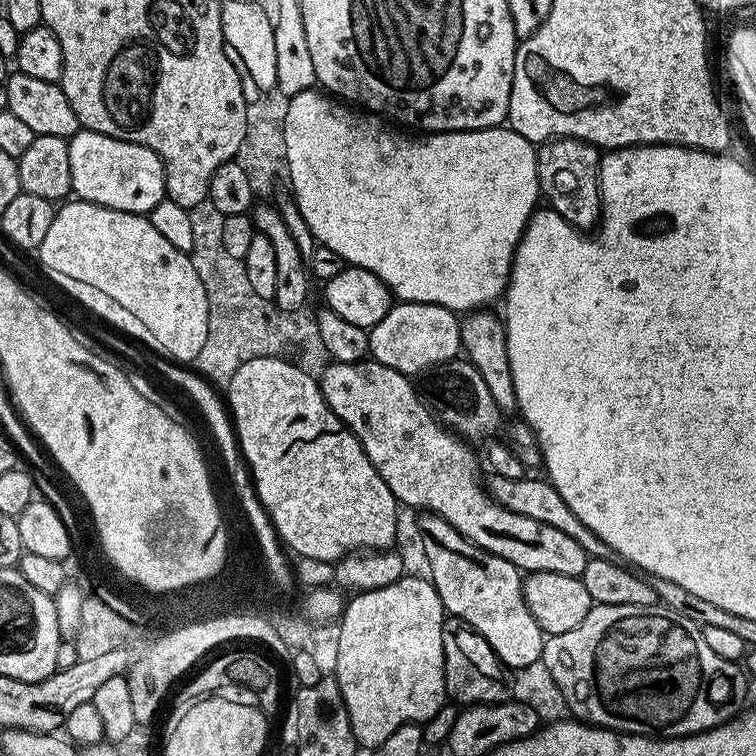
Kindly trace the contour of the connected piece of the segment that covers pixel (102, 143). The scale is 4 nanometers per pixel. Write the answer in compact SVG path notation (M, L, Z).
M81 130L68 140L70 150L70 178L72 179L72 192L79 199L89 200L103 208L113 208L119 212L135 212L147 214L158 206L160 200L165 199L164 167L160 156L154 154L146 146L138 146L134 142L126 142L118 138L110 138L106 134Z

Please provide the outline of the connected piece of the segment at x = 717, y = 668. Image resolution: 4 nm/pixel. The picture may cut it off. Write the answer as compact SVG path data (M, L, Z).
M657 602L650 606L610 606L609 604L593 604L586 618L574 626L574 630L566 630L566 634L548 636L544 641L542 663L554 682L558 682L558 690L562 690L562 698L568 704L568 711L573 717L587 722L597 728L609 728L615 732L629 732L632 736L651 736L657 740L673 740L679 736L693 736L695 732L709 732L727 720L733 719L745 707L744 699L748 696L749 677L743 667L735 660L718 658L714 650L702 638L699 626L690 622L690 618L682 618L682 614L674 614L674 610L665 608Z

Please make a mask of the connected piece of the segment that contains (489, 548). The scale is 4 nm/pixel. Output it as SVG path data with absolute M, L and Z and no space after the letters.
M365 358L358 362L346 362L345 364L332 362L329 365L324 373L319 373L318 383L330 410L334 410L334 414L338 414L340 421L360 439L362 450L366 450L366 458L370 458L370 462L374 466L374 470L378 470L382 482L386 482L386 486L390 486L390 494L394 494L394 498L403 507L405 504L408 508L421 508L419 510L421 513L441 516L446 522L450 522L450 526L454 526L454 530L458 530L458 534L462 534L467 540L474 542L474 546L478 546L498 558L506 558L506 562L510 562L515 568L519 568L521 573L553 572L554 574L566 574L567 576L581 576L584 573L590 557L587 552L582 550L582 546L578 546L578 542L574 542L574 538L570 538L570 534L562 534L562 530L554 530L554 526L546 526L546 522L534 522L534 518L522 518L522 514L514 514L514 510L506 510L506 506L492 500L482 483L482 476L480 480L480 464L476 461L475 454L472 453L473 445L465 442L457 433L449 430L441 423L436 413L428 407L423 395L418 391L417 385L416 388L412 385L413 381L409 377L403 376L398 370L390 370L390 366L382 366L382 362L371 358Z

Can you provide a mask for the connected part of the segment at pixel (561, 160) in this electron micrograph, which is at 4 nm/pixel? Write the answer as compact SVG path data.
M567 138L546 140L536 148L538 182L543 199L562 218L566 218L566 222L581 230L591 229L600 219L601 155L601 149L593 144Z

